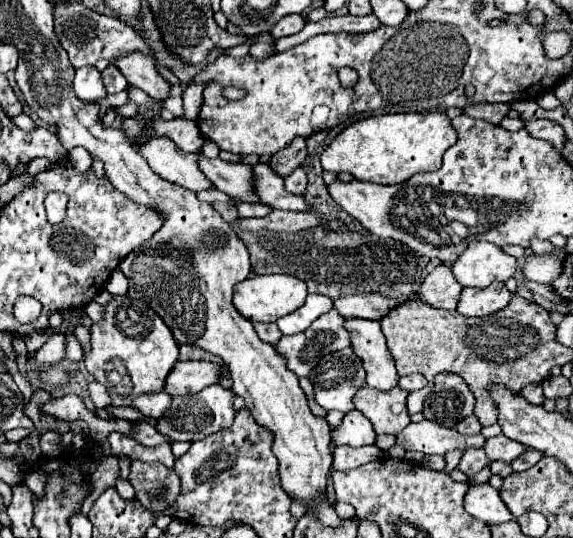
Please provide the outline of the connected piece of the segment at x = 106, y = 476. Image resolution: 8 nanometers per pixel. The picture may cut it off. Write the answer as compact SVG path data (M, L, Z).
M104 457L104 459L100 459L98 469L92 473L92 495L88 495L88 499L84 499L84 503L82 503L82 513L88 513L88 511L90 511L92 503L102 495L104 489L114 487L118 473L120 473L120 467L118 467L118 463L116 463L114 457Z

